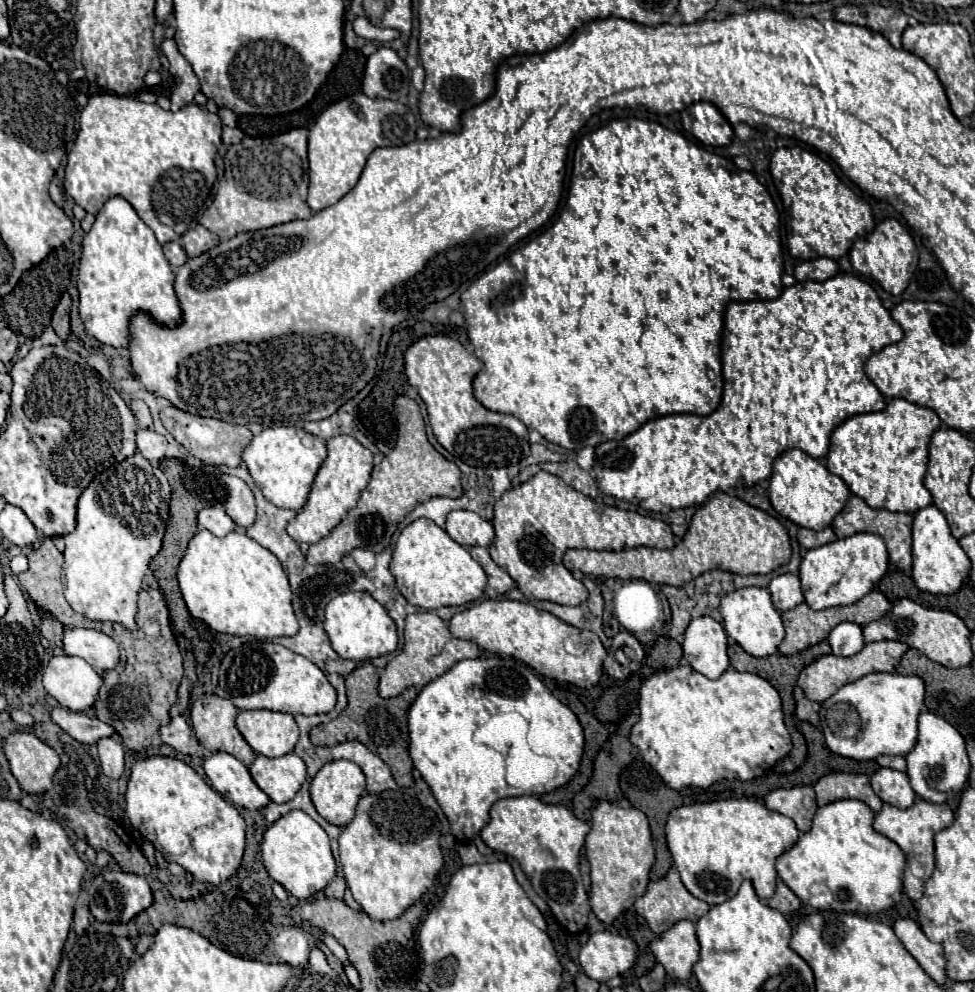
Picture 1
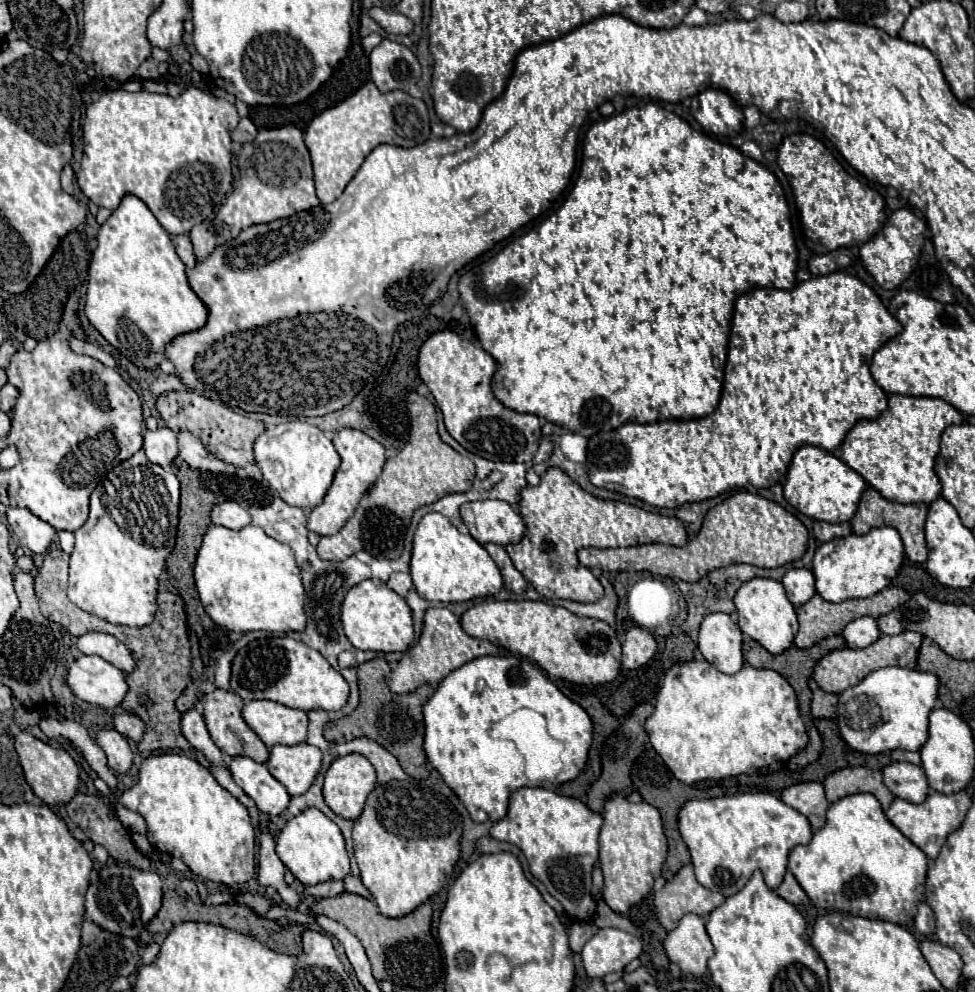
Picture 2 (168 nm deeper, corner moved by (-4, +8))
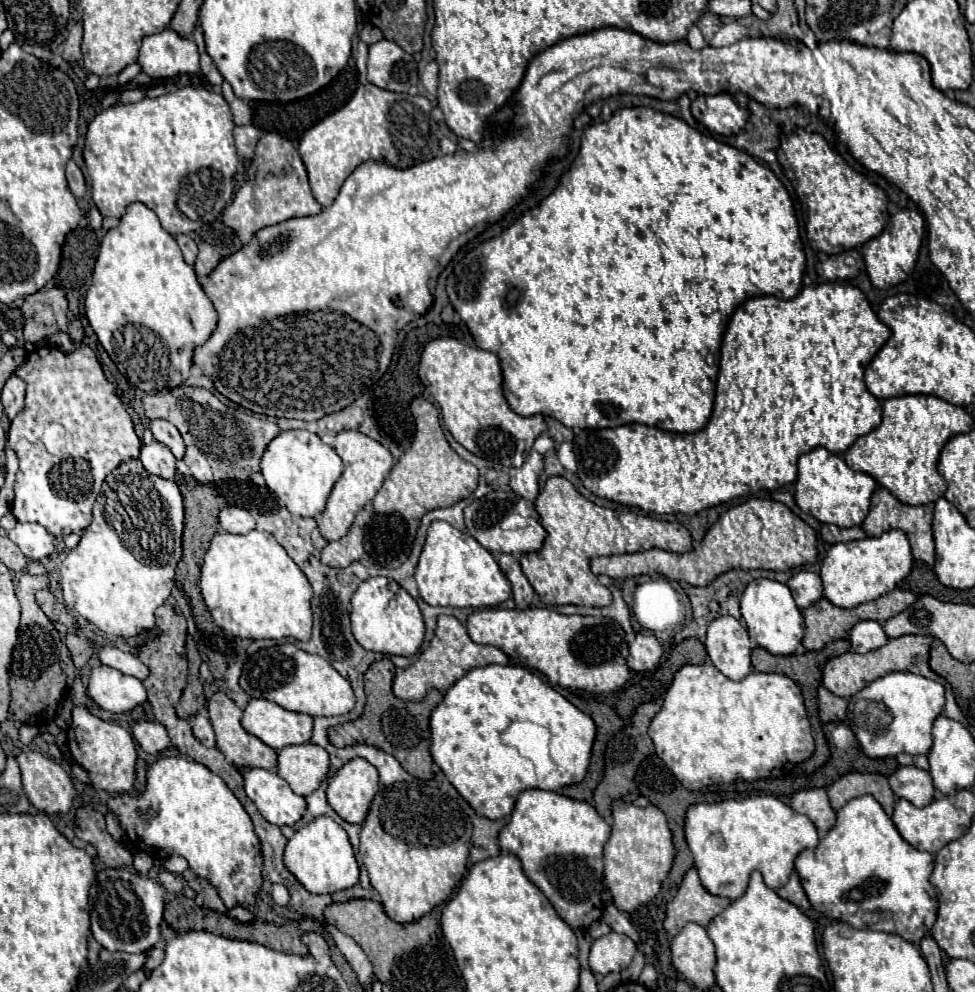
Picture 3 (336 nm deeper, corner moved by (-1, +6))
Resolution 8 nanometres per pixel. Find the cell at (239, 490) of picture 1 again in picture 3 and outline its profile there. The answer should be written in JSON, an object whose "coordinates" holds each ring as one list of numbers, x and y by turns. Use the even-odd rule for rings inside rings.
{"coordinates":[[153,419,153,421,149,423,149,429,151,429,155,441,167,445,177,459,183,459,185,445,183,445,183,439,181,439,177,427,173,427,171,423,167,423,167,421,163,421,163,419]]}

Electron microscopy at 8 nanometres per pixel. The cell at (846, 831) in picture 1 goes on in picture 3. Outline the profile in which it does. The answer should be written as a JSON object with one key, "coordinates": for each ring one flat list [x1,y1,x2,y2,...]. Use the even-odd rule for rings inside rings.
{"coordinates":[[863,795,847,801,847,805,837,811,837,825,827,833,825,839,821,839,815,849,805,849,797,857,795,869,801,877,809,903,825,917,845,921,857,929,869,927,885,933,895,933,905,941,917,945,927,933,931,933,937,919,937,891,929,883,933,863,935,861,931,853,911,847,899,835,897,827,873,795],[865,911,873,911,873,919,863,919]]}

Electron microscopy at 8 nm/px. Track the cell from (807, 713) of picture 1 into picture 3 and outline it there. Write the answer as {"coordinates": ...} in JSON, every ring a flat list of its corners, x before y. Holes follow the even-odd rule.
{"coordinates":[[819,687,819,717,823,723,839,723,847,717,847,699,833,695,825,687]]}

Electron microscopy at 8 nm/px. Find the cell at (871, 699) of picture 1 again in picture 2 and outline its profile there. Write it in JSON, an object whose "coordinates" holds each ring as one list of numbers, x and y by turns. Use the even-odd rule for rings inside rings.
{"coordinates":[[904,667,872,671,856,687,838,695,838,733,860,753,884,753,894,749,920,751,928,739,928,713,934,707,936,693,938,677,932,673]]}

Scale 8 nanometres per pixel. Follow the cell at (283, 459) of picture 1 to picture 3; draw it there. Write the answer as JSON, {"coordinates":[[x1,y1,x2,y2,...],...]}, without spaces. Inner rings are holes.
{"coordinates":[[281,431,267,447,261,459,261,473,267,487,277,499,297,517,317,517,331,495,335,481,343,473,341,457,335,449,321,443,315,433,309,431]]}

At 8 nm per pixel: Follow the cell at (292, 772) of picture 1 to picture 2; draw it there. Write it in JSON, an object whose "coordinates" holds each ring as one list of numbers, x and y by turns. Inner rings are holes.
{"coordinates":[[298,743,292,747,276,745,270,749,270,757,266,761,270,775,276,781,280,781,292,797,308,791,308,787,312,785,314,777,320,771,320,765,322,765,320,749,308,743]]}

